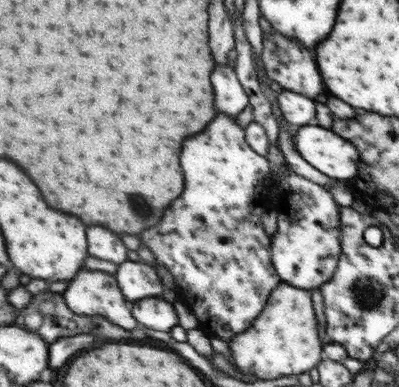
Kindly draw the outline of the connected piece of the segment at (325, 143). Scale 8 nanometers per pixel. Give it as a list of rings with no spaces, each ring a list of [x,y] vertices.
[[[316,123],[297,127],[295,149],[326,176],[337,180],[358,177],[361,155],[355,144]]]

